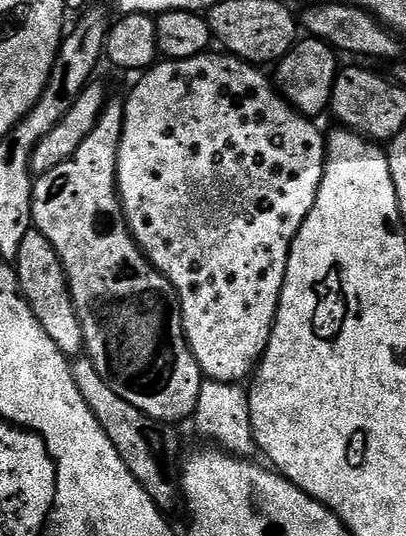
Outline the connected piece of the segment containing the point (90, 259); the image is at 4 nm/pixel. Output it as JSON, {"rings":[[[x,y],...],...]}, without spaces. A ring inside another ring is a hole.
{"rings":[[[107,99],[92,134],[80,142],[80,150],[60,162],[56,170],[48,170],[48,174],[35,179],[32,224],[44,234],[44,238],[48,238],[48,242],[52,242],[56,254],[60,254],[60,262],[70,283],[72,302],[84,330],[84,352],[96,370],[100,370],[100,378],[104,378],[104,382],[108,382],[124,402],[132,402],[136,410],[162,424],[174,426],[179,423],[177,420],[189,421],[193,417],[204,377],[190,343],[186,341],[178,291],[138,247],[122,215],[122,200],[118,197],[118,147],[125,121],[125,103],[121,99]]]}

